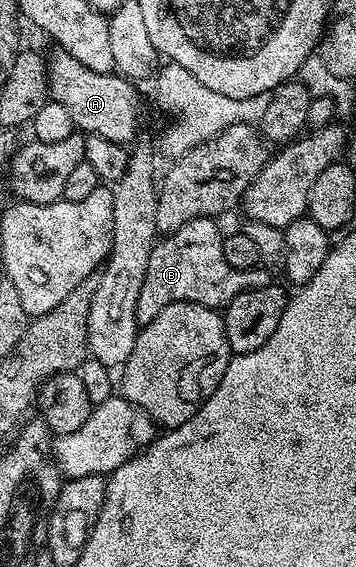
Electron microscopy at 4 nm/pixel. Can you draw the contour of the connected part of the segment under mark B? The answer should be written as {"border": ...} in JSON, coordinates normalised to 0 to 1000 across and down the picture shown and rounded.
{"border":[[[551,386],[503,397],[503,404],[444,420],[430,432],[421,460],[413,466],[402,506],[390,511],[379,559],[388,571],[435,566],[458,545],[483,534],[556,534],[573,541],[626,545],[671,517],[708,506],[753,506],[761,499],[758,480],[742,474],[674,478],[649,474],[626,453],[626,407],[610,402],[612,388]]]}

